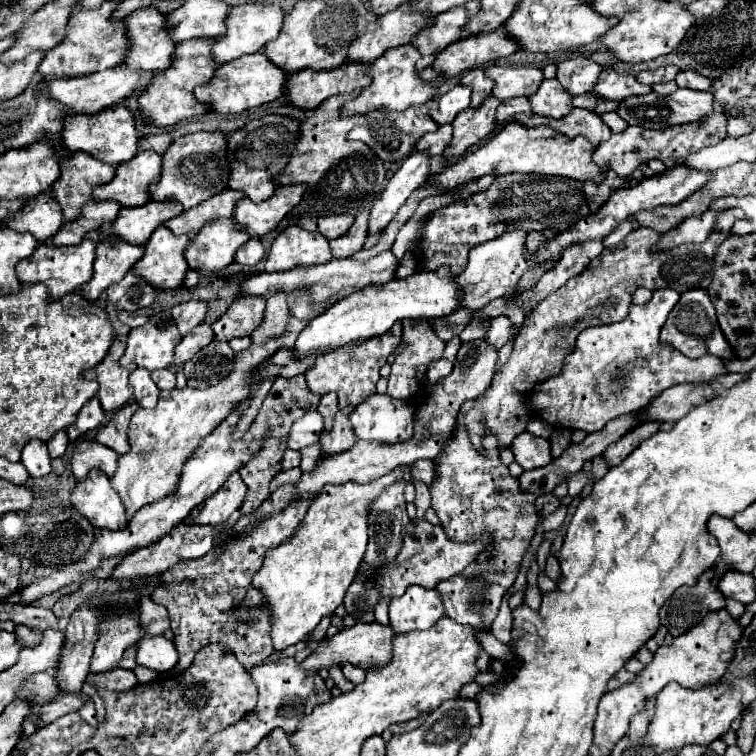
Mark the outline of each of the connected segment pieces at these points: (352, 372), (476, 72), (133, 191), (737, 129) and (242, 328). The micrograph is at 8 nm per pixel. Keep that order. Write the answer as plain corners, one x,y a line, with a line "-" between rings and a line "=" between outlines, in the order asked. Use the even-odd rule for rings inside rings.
397,322
389,332
380,337
374,336
354,346
346,346
346,350
332,350
328,354
322,354
320,358
316,358
314,366
304,372
308,390
318,396
336,392
340,410
344,410
346,406
360,404
366,396
376,392
376,382
380,378
378,372
386,364
386,358
398,348
398,344
402,341
402,333
402,324
=
484,68
468,70
468,72
462,76
460,84
472,88
472,104
470,104
470,108
474,108
474,110
482,106
482,102
490,96
492,86
494,86
494,82
490,82
490,78
486,76
=
152,150
138,152
130,162
118,164
108,184
94,188
94,200
114,200
120,206
142,206
150,200
148,186
160,178
160,168
160,154
=
728,116
728,136
742,136
742,134
750,134
754,130
752,124
748,124
744,118
738,118
738,116
=
236,298
228,312
212,324
216,340
230,342
232,338
250,336
250,332
260,326
264,318
264,308
264,298

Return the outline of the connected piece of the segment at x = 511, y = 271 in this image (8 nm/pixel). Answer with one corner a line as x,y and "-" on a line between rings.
512,230
502,234
500,238
494,238
494,242
486,242
470,250
468,266
458,276
458,288
460,288
458,306
460,308
480,310
490,300
504,296
508,290
512,290
518,284
522,274
530,268
530,262
524,256
524,240
526,240
526,230

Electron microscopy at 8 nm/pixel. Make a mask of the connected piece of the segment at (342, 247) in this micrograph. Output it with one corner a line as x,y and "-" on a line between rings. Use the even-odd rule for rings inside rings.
360,212
352,224
352,228
338,240
330,242
330,252
334,258
348,258
362,250
368,236
368,212

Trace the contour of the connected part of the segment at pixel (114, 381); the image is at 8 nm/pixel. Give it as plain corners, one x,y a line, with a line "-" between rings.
114,340
106,358
92,370
100,384
98,400
104,410
120,410
132,398
132,386
128,384
128,376
136,366
122,368
118,364
120,356
124,354
126,344
122,340

